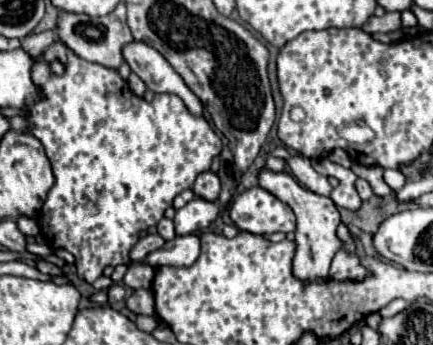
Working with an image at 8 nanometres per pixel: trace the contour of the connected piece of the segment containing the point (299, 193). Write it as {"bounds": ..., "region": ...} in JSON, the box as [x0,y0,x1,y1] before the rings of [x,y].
{"bounds":[259,170,341,284],"region":[[[261,170],[259,186],[265,188],[267,192],[271,192],[273,196],[277,196],[281,202],[289,204],[297,216],[297,230],[295,230],[297,250],[295,250],[295,258],[293,258],[293,276],[297,276],[297,280],[301,280],[305,284],[311,284],[313,280],[327,280],[329,264],[331,264],[333,256],[337,254],[337,250],[341,248],[341,240],[337,238],[337,226],[341,224],[341,218],[339,218],[339,210],[333,204],[333,200],[303,188],[287,172],[275,174],[275,172]]]}

